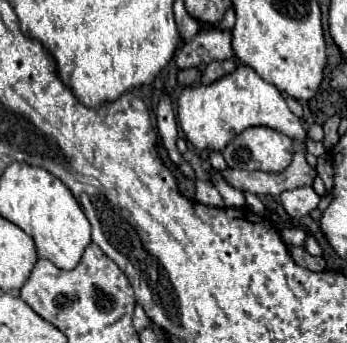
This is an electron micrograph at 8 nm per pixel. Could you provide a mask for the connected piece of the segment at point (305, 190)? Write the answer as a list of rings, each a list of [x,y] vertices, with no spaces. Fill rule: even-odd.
[[[309,185],[281,193],[281,203],[283,203],[289,217],[305,217],[305,215],[309,215],[313,209],[317,209],[319,201],[321,201],[321,197]]]

